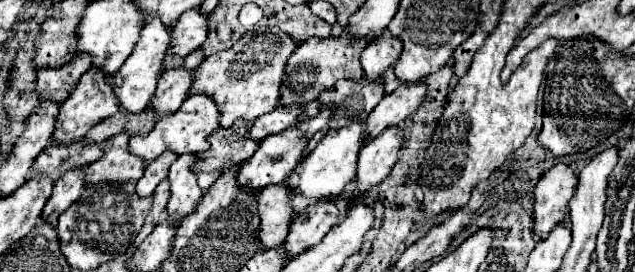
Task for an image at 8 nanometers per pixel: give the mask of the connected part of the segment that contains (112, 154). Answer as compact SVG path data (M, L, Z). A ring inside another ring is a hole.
M125 132L101 142L103 156L85 168L85 184L97 182L137 182L143 176L145 162L129 154L129 136Z

